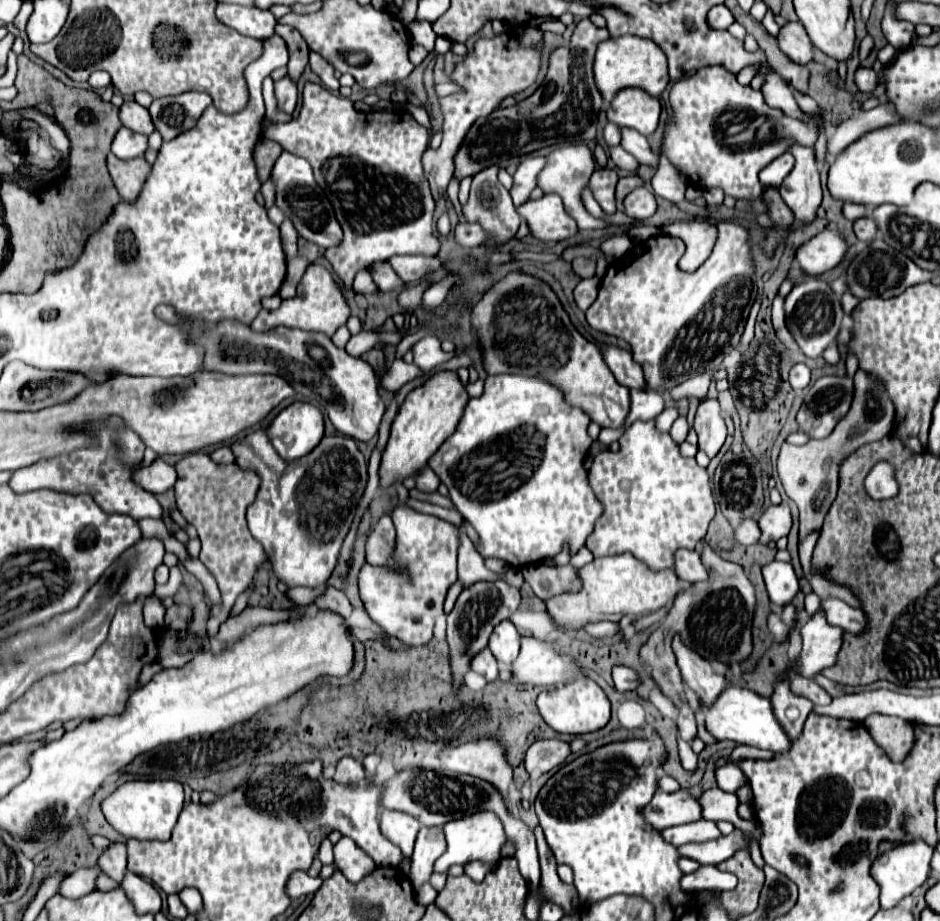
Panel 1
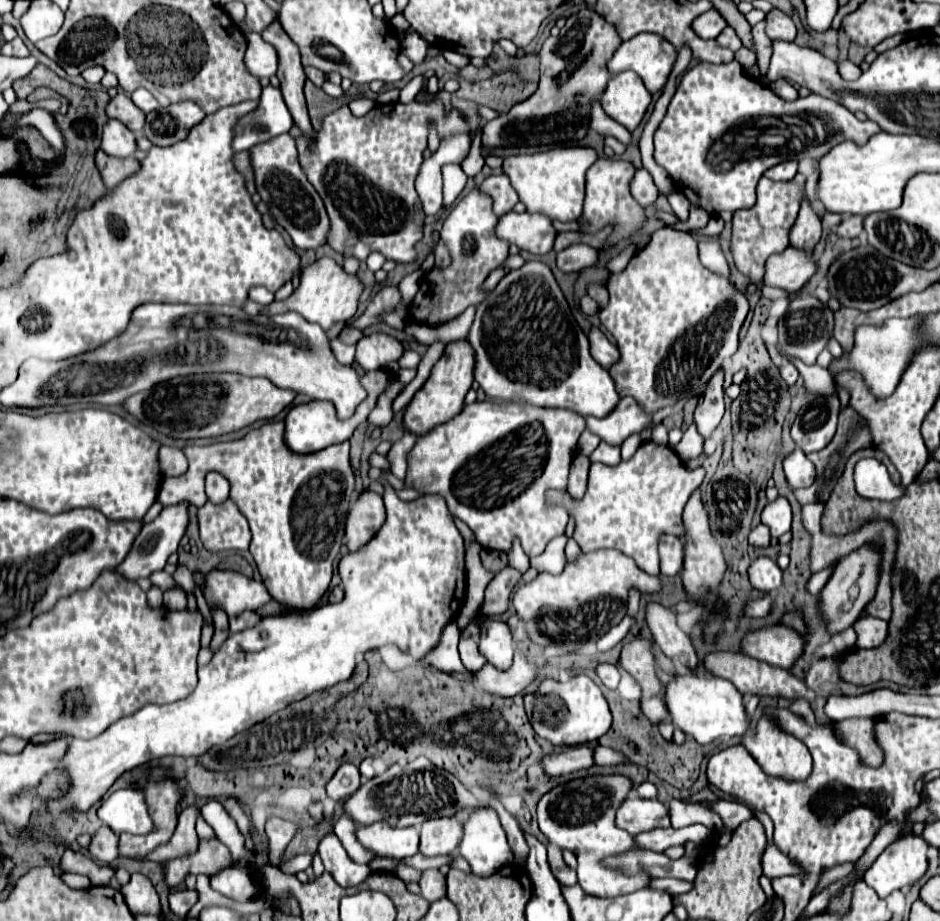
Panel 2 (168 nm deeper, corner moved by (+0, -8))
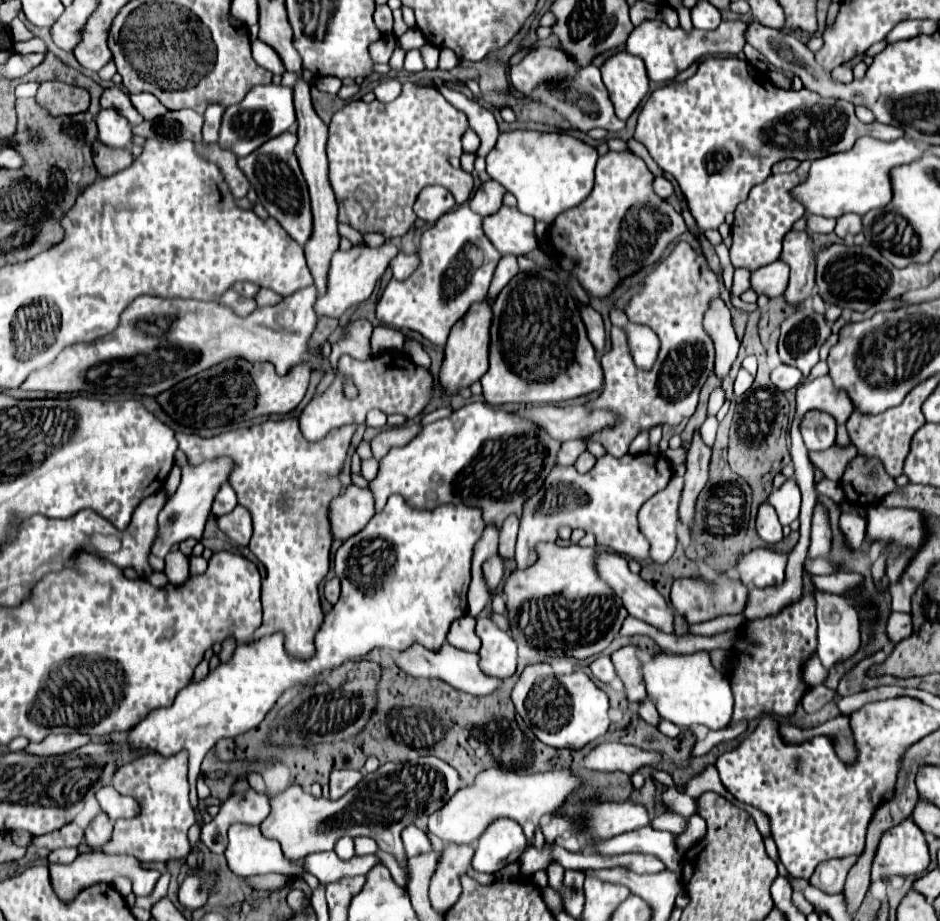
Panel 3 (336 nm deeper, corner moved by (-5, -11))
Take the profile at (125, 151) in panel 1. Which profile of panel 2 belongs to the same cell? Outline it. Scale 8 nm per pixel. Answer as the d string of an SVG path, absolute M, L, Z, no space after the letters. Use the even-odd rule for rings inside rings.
M109 119L109 123L103 129L101 149L111 157L129 157L137 151L135 135L117 119Z

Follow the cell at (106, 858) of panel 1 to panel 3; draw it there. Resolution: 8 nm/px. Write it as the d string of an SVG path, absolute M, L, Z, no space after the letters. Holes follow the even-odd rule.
M100 812L100 814L88 824L88 828L86 828L86 832L84 832L86 844L88 844L92 850L100 850L102 844L106 844L106 842L110 840L112 826L114 826L112 820L110 820L104 812Z

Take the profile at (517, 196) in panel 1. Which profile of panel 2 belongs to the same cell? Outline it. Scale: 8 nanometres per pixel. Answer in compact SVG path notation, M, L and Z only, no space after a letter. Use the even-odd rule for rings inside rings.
M493 175L493 177L487 177L481 187L481 191L489 193L493 197L493 211L501 217L509 211L513 211L513 207L519 203L519 197L517 197L517 191L513 189L509 177L505 175Z

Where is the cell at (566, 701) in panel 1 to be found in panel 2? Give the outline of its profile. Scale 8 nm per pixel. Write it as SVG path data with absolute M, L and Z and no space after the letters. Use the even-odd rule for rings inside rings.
M577 675L567 683L543 681L533 695L525 695L525 711L537 735L553 745L581 745L599 739L611 727L611 711L601 689L587 677Z

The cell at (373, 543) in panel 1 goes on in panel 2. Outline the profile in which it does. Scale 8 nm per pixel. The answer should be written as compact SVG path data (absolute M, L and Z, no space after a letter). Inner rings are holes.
M375 491L361 493L349 511L345 527L349 551L363 549L373 539L373 535L377 535L377 529L381 529L383 523L385 523L385 507L381 495L377 495Z

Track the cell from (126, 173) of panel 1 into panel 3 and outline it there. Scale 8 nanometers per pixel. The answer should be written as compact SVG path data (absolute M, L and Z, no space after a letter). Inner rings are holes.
M96 140L92 150L94 150L94 164L100 176L112 176L134 162L134 156L130 154L128 148L110 148Z

